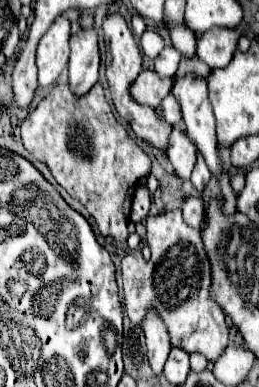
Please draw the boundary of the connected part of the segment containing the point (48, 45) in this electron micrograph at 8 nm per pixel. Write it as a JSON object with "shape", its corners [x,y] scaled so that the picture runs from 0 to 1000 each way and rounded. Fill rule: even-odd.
{"shape":[[[224,44],[154,101],[147,116],[154,137],[139,137],[154,225],[201,225],[224,209],[239,178],[263,163],[270,137],[263,101],[270,101],[270,54],[247,44]]]}

